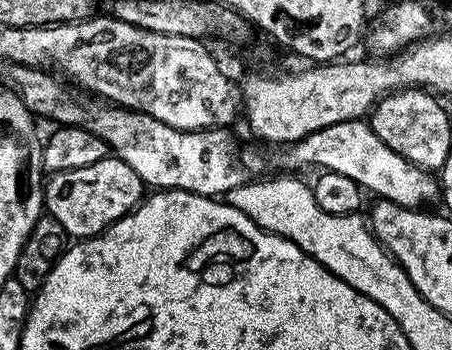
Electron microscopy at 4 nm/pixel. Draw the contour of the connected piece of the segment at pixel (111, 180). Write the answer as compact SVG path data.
M107 156L96 160L96 164L51 173L44 186L44 210L59 222L66 236L81 240L104 233L113 222L138 207L143 197L140 176L124 160Z

